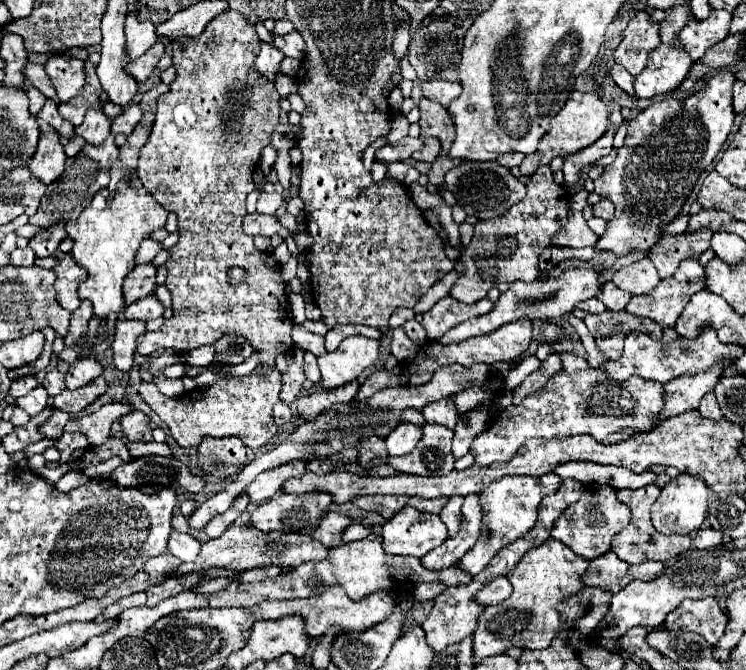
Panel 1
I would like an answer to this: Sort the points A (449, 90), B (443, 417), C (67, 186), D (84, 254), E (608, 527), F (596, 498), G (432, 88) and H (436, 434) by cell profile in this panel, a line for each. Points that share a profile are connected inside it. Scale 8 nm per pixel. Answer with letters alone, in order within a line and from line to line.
A G
B
C
D
E F
H

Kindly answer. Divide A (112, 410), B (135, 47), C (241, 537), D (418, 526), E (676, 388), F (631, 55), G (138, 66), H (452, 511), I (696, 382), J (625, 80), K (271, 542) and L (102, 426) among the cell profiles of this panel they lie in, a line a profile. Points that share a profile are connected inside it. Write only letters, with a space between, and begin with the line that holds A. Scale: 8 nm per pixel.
A L
B
C K
D
E I
F
G
H
J

